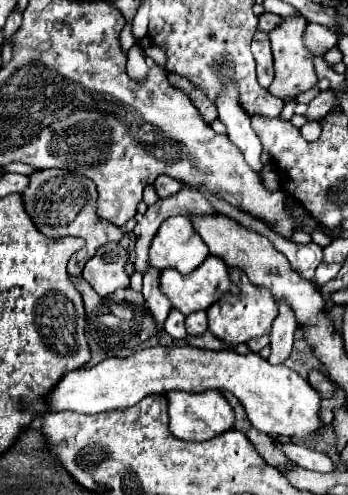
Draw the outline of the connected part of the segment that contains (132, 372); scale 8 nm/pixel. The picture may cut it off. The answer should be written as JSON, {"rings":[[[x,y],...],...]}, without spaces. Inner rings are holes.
{"rings":[[[148,347],[128,357],[104,359],[92,369],[76,369],[66,373],[56,389],[48,395],[50,411],[76,411],[76,413],[104,413],[126,409],[140,403],[146,395],[164,395],[168,391],[202,393],[208,389],[230,391],[238,397],[250,423],[272,437],[284,435],[298,441],[312,441],[324,431],[318,417],[320,395],[286,365],[270,365],[258,353],[240,355],[230,349],[210,351],[194,347]]]}

